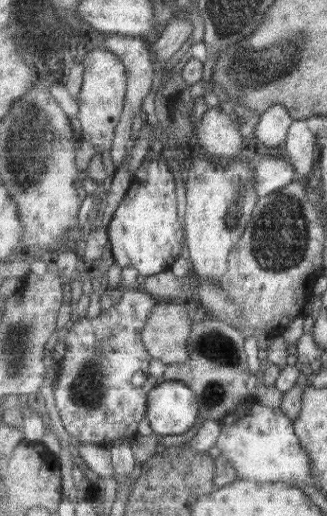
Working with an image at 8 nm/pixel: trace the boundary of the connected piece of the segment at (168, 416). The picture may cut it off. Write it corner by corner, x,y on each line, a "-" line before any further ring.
169,379
151,392
148,417
156,433
176,437
197,424
202,417
202,404
190,385

